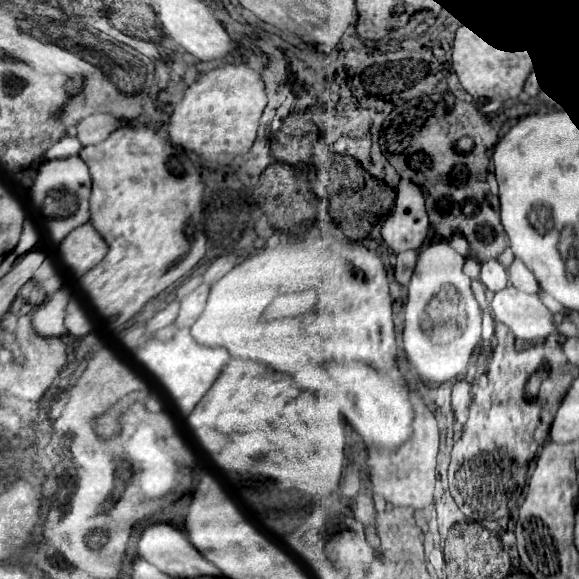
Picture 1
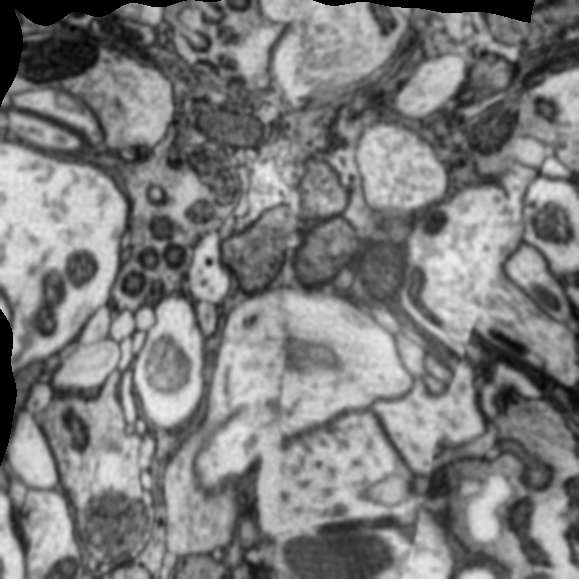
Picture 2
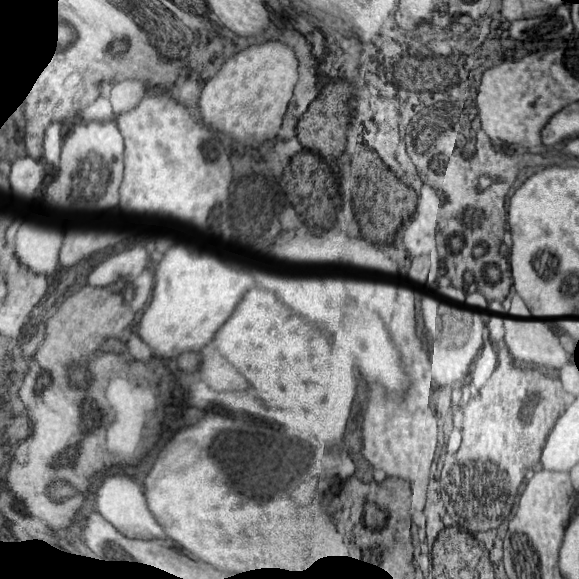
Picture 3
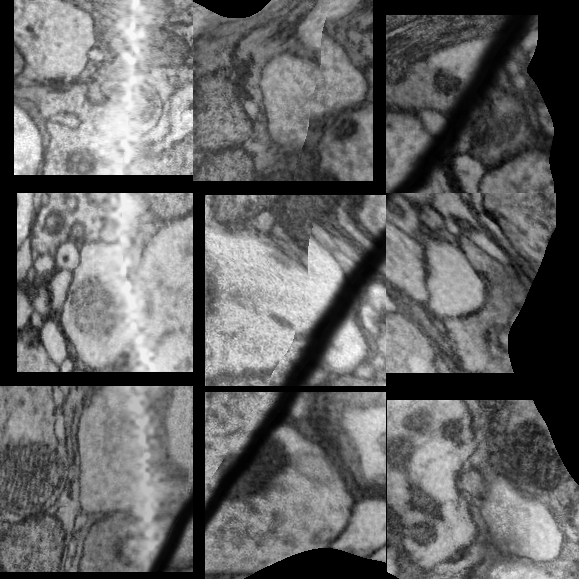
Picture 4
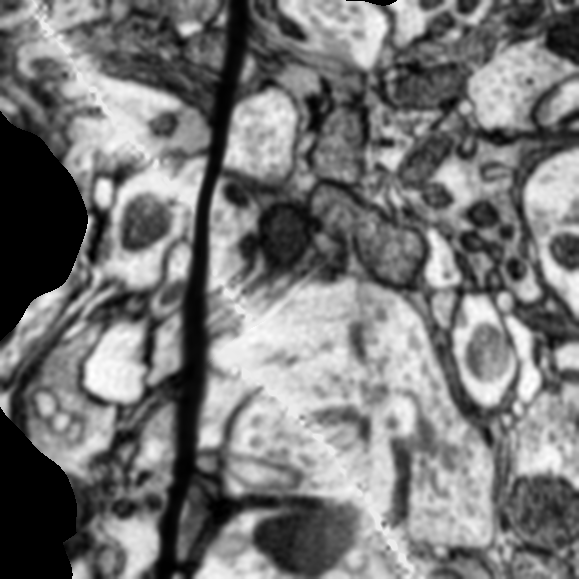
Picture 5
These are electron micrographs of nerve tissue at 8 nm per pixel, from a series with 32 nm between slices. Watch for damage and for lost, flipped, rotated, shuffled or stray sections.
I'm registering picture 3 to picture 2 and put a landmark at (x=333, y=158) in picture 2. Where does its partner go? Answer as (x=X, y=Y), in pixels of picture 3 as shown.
(x=320, y=86)

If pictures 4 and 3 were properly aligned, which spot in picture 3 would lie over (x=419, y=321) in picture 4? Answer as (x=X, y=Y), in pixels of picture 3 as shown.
(x=64, y=289)

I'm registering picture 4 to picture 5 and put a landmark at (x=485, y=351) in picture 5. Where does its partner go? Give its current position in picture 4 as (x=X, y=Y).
(x=96, y=306)

